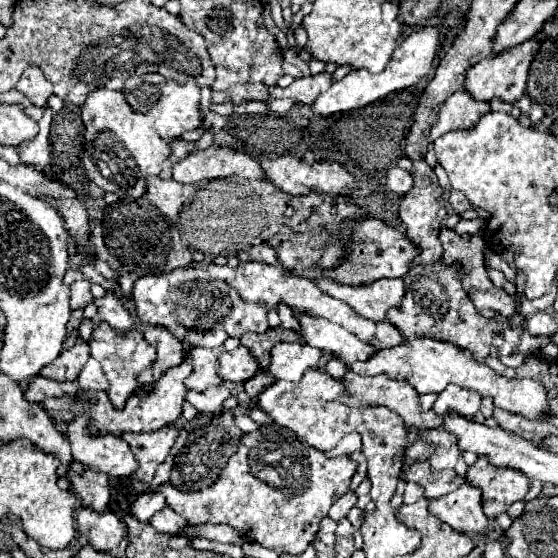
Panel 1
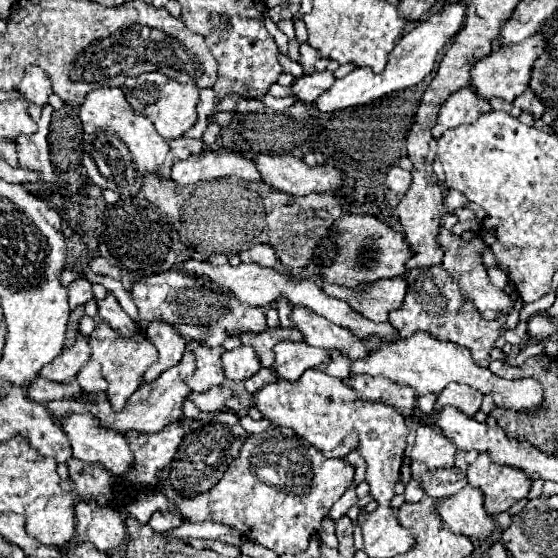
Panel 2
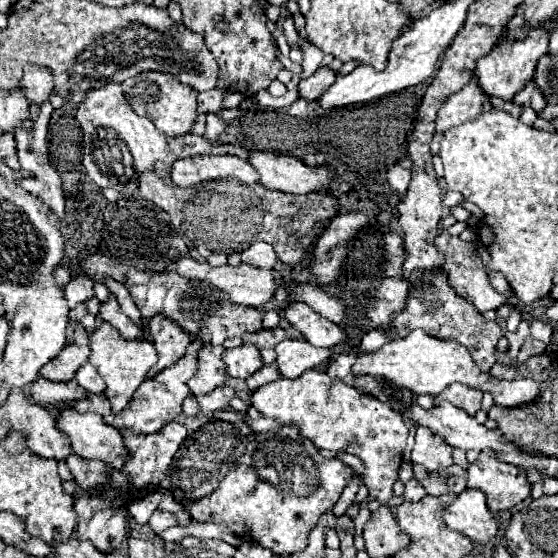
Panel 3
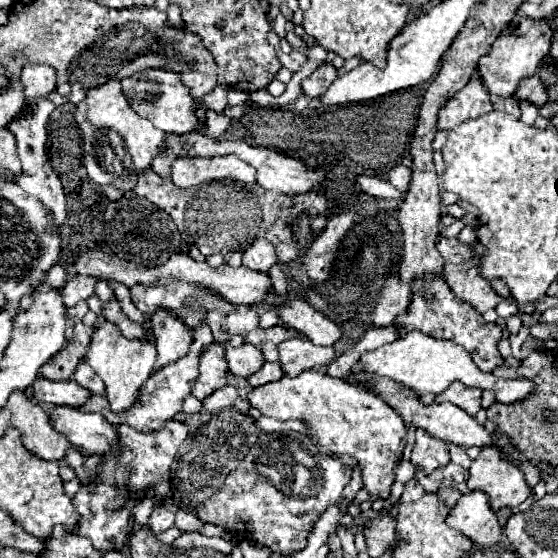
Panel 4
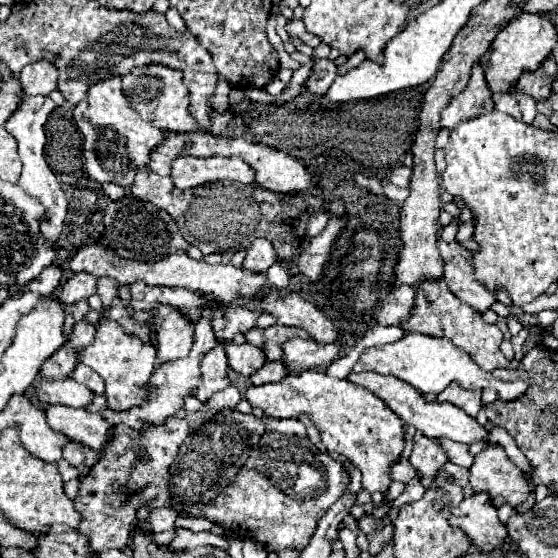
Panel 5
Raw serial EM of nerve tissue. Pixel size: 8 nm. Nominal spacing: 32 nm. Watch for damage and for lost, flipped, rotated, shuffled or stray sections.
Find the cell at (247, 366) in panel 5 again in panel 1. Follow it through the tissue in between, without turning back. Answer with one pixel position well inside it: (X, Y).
(237, 365)

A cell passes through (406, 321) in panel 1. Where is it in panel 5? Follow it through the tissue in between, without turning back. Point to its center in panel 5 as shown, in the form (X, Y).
(445, 317)

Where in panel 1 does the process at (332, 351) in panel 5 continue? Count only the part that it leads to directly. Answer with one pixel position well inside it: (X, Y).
(289, 361)

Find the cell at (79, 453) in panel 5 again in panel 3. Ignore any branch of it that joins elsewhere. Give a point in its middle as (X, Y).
(91, 474)

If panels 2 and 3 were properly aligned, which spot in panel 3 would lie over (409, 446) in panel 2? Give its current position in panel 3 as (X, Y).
(409, 446)

